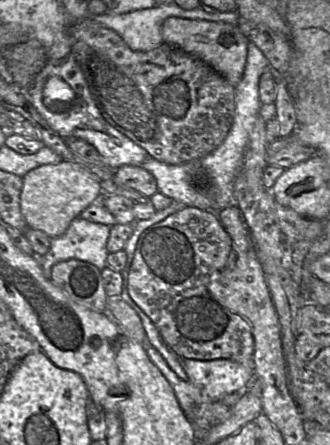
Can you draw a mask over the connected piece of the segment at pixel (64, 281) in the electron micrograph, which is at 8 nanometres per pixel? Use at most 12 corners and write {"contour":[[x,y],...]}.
{"contour":[[68,259],[51,280],[72,301],[105,313],[123,275]]}

